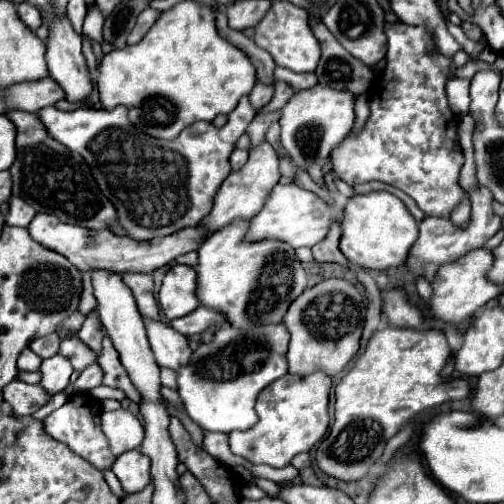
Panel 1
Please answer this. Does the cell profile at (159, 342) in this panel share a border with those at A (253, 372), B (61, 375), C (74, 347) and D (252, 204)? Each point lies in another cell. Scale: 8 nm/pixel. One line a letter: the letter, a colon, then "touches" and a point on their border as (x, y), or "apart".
A: touches (186, 364)
B: apart
C: apart
D: apart

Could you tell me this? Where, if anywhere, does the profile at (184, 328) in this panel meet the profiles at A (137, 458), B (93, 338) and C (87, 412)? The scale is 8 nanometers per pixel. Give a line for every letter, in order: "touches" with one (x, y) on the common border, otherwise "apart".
A: apart
B: apart
C: apart

